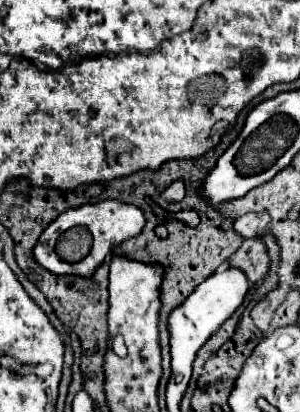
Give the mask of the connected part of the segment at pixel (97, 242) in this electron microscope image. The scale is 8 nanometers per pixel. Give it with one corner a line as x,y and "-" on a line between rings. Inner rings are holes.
102,200
102,202
96,202
96,204
82,204
78,208
70,208
70,210
62,212
56,220
52,220
48,224
48,228
42,232
38,244
34,246
34,258
40,266
44,266
46,270
50,270
54,274
92,276
92,272
104,262
104,258
112,252
114,246
118,246
120,242
136,236
142,228
144,228
144,214
136,206
130,206
130,204
124,204
124,202
114,202
114,200
-
72,226
88,226
92,236
94,236
94,244
92,244
90,254
86,258
82,258
80,262
64,262
54,250
58,236
66,228
72,228

